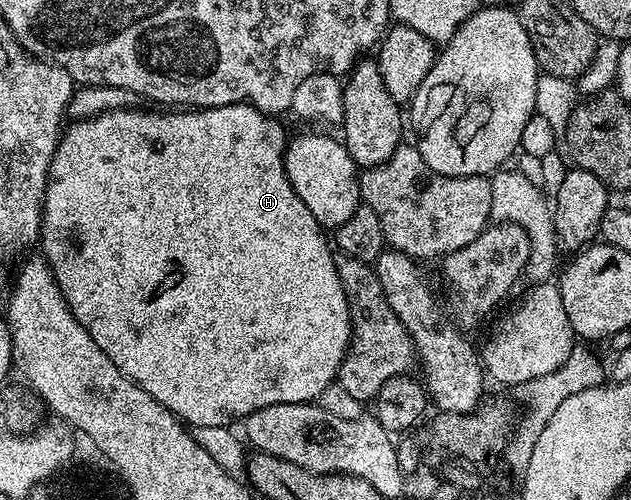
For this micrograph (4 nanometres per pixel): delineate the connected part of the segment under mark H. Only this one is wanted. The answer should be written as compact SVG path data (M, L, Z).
M236 103L235 105L223 105L222 107L203 107L200 109L149 109L153 111L141 111L142 109L126 109L124 111L104 111L101 115L96 115L94 119L78 119L70 122L64 128L61 140L57 143L55 157L51 161L49 170L49 180L45 190L45 205L41 209L41 243L40 254L43 256L49 268L53 270L55 281L71 313L73 319L87 329L91 341L115 361L115 365L131 381L135 381L159 405L163 405L169 412L177 416L182 423L190 428L206 427L207 425L223 425L224 427L236 424L244 420L246 416L255 413L256 410L265 406L279 405L280 403L310 403L320 400L321 394L329 387L334 386L337 378L337 370L341 367L341 362L345 360L345 350L349 348L349 334L351 333L351 321L349 320L349 310L347 309L347 297L343 293L343 285L339 281L339 273L335 269L334 248L325 240L326 232L311 217L311 212L307 210L307 205L299 201L295 189L285 172L285 148L287 146L287 134L280 127L278 120L272 115L264 115L259 109L255 109L249 103Z

